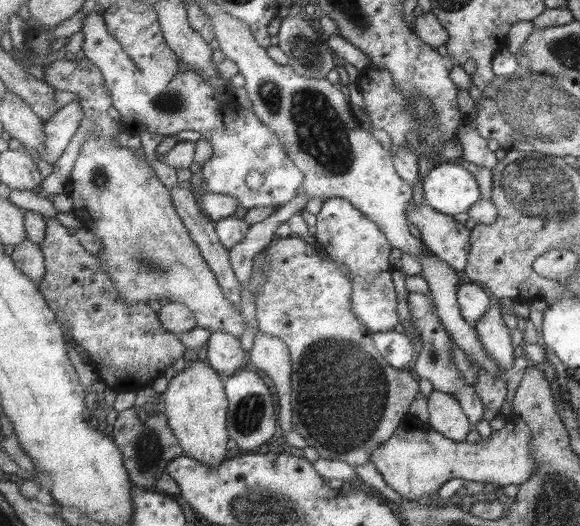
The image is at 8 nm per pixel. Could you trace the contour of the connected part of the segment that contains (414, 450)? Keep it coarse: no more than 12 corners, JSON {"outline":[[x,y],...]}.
{"outline":[[512,414],[478,443],[409,415],[368,456],[408,501],[453,478],[517,486],[536,473]]}

